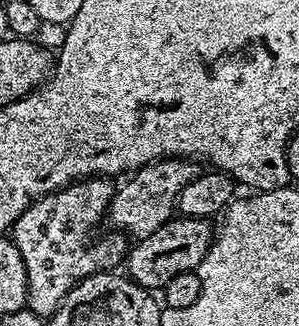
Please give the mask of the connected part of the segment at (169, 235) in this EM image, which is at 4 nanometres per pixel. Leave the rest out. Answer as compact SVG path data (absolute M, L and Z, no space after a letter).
M180 216L167 224L157 227L153 235L138 238L130 246L125 262L126 276L136 281L142 289L148 291L162 290L164 285L173 279L173 275L181 275L185 267L198 266L199 260L209 251L213 240L213 229L210 224L201 224L200 218Z

